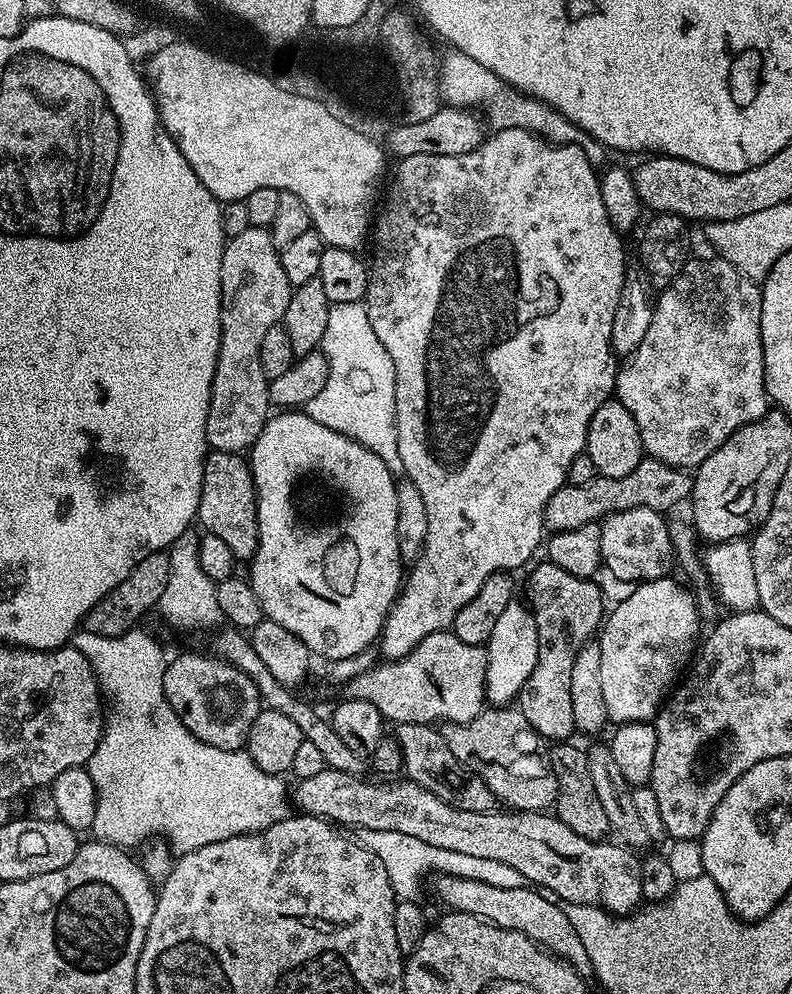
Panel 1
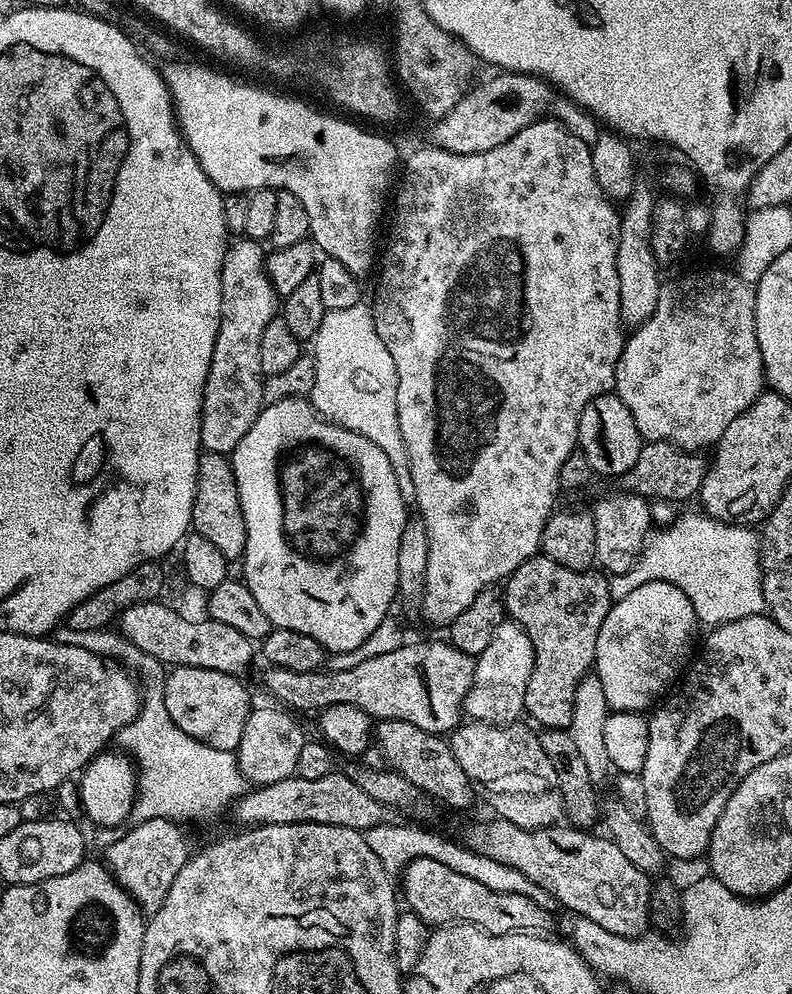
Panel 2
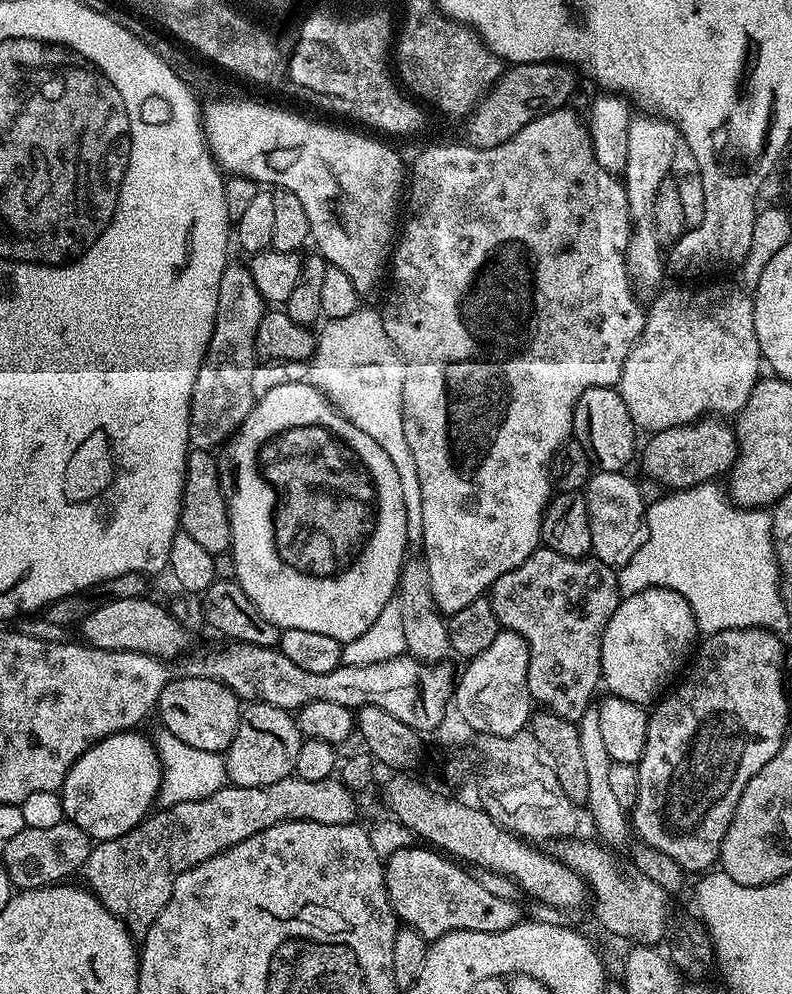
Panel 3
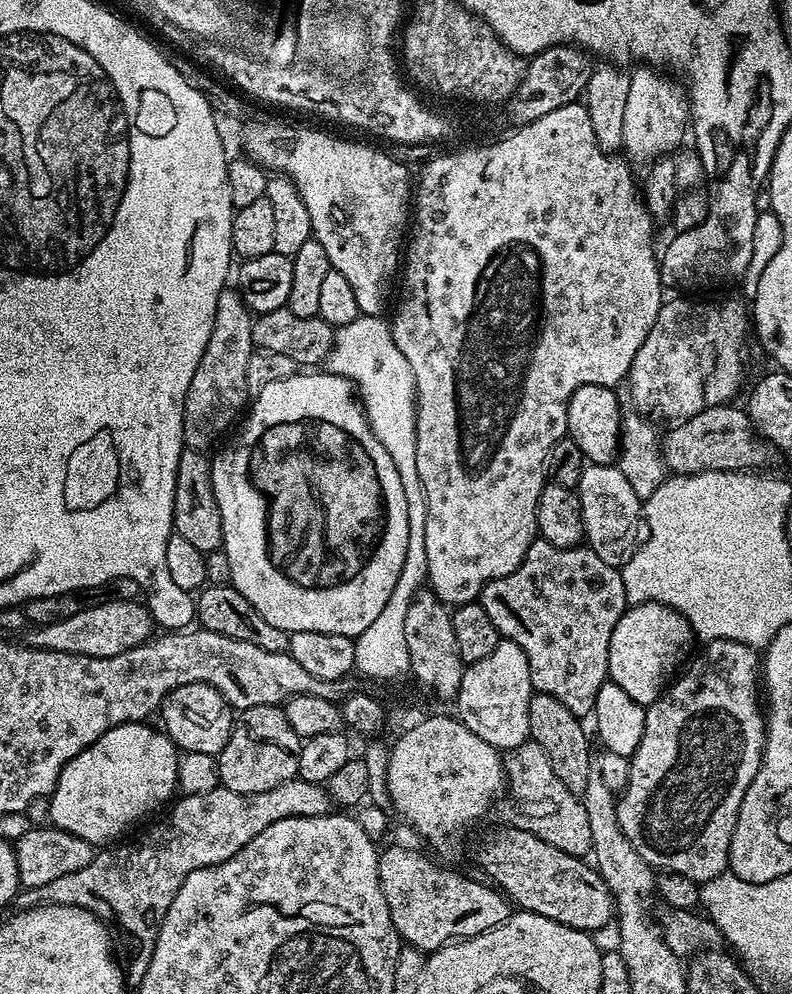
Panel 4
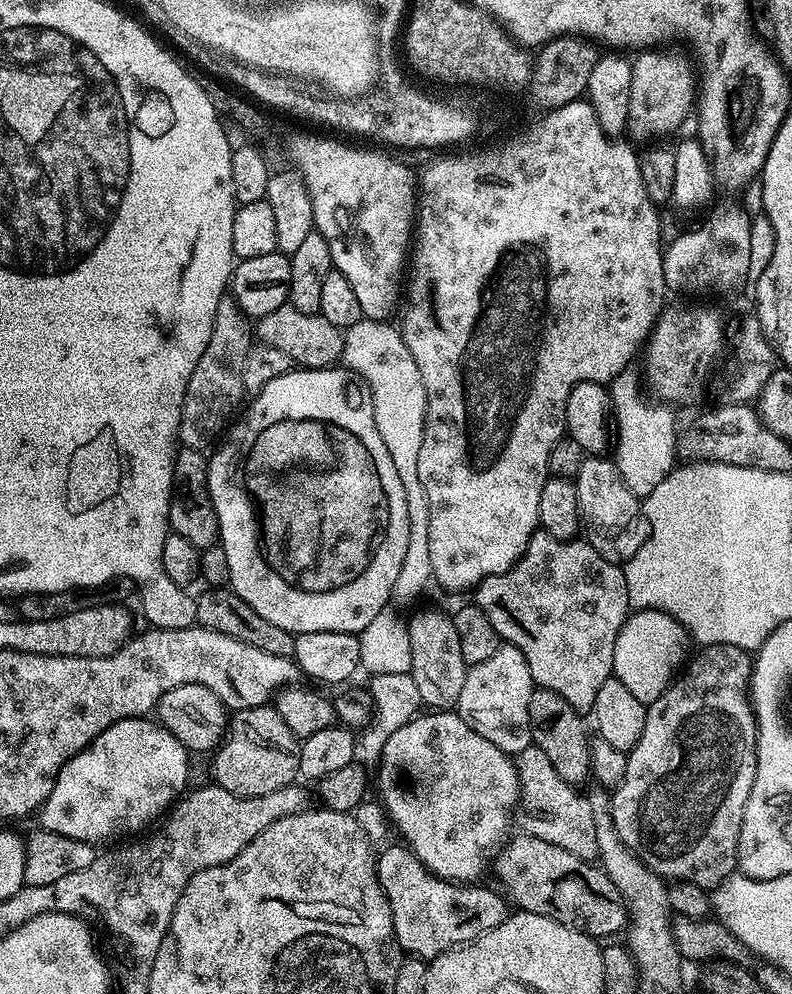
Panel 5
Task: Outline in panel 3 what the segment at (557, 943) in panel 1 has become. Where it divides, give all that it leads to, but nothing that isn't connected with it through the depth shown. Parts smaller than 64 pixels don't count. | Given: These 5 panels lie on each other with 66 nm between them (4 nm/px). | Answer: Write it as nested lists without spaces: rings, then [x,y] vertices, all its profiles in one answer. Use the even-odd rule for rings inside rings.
[[[428,846],[399,848],[386,858],[384,881],[392,912],[401,925],[410,927],[431,942],[448,932],[501,932],[521,923],[515,899],[490,894],[475,875],[463,872],[455,859]]]

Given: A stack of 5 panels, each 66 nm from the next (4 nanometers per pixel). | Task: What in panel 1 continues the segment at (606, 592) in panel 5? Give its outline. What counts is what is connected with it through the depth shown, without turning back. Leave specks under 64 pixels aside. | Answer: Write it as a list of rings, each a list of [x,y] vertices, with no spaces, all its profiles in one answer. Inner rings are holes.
[[[543,563],[528,576],[526,603],[538,626],[538,662],[534,662],[534,674],[522,686],[518,707],[541,738],[564,742],[576,732],[570,703],[570,670],[580,647],[599,633],[606,619],[606,601],[595,579],[574,578],[562,566]]]

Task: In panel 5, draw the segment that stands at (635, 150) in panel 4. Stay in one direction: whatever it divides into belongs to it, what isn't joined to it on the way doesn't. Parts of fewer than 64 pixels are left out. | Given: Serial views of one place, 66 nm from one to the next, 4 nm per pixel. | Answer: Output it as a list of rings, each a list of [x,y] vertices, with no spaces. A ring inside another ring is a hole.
[[[644,50],[640,57],[635,57],[632,60],[632,77],[630,78],[630,114],[628,115],[629,121],[633,125],[637,124],[638,127],[641,128],[644,132],[653,132],[653,137],[662,138],[666,132],[672,132],[675,130],[676,127],[679,126],[680,123],[683,122],[684,119],[687,118],[688,115],[693,115],[694,112],[694,105],[697,103],[698,100],[698,72],[696,76],[696,72],[692,69],[692,64],[690,61],[687,60],[686,57],[683,56],[680,52],[654,52],[658,50]]]

